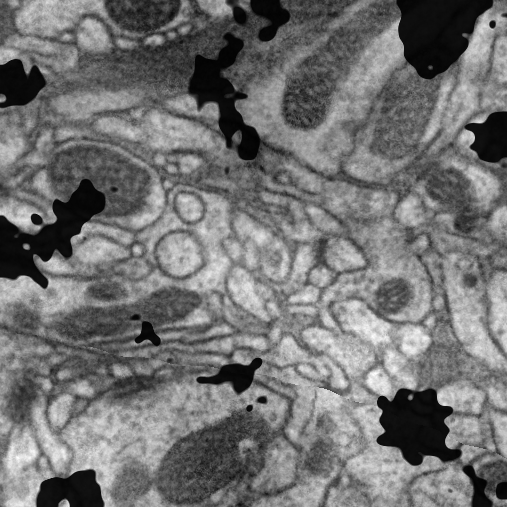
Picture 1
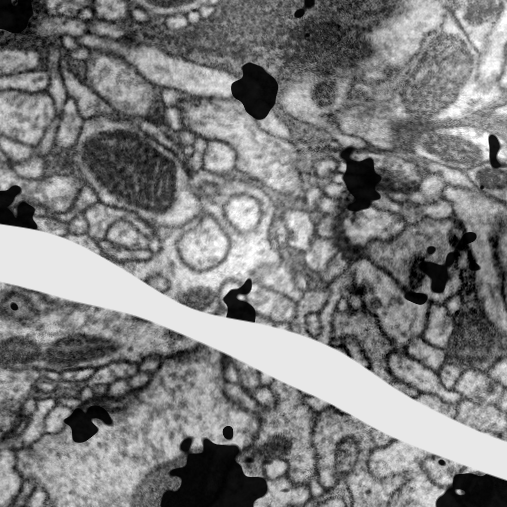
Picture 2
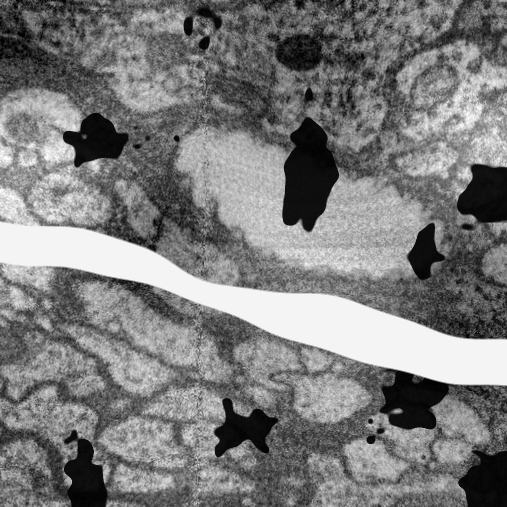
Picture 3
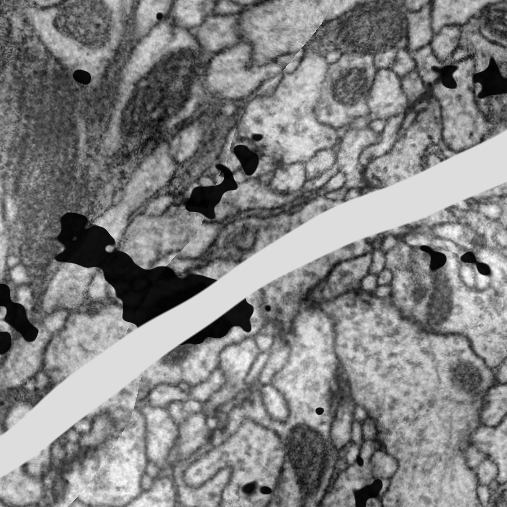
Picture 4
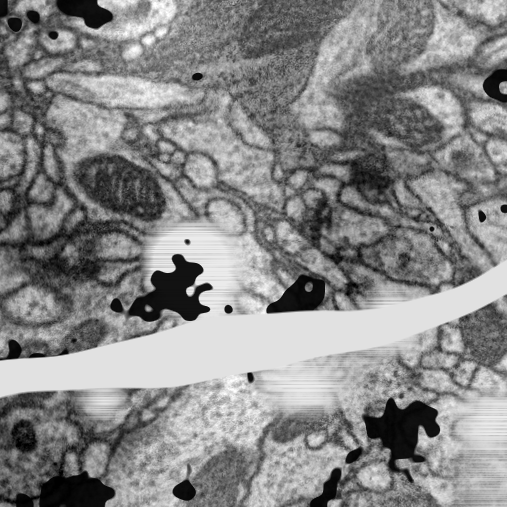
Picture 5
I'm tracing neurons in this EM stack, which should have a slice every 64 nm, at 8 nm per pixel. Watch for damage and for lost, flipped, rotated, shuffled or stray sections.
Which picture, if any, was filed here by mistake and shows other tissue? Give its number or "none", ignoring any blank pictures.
3

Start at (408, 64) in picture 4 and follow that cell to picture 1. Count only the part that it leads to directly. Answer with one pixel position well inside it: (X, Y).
(411, 339)

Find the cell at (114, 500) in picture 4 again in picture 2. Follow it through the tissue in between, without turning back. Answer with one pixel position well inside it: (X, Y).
(22, 117)

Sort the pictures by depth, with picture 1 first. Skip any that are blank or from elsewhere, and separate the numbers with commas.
1, 2, 5, 4

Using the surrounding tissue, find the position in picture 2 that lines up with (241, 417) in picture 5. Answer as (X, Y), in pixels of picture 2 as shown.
(203, 426)

